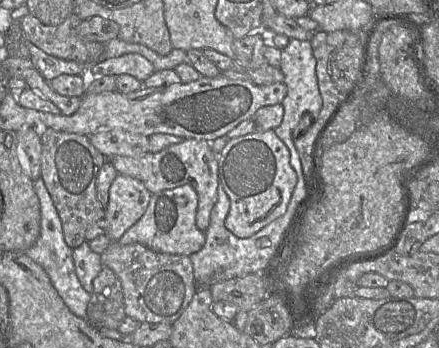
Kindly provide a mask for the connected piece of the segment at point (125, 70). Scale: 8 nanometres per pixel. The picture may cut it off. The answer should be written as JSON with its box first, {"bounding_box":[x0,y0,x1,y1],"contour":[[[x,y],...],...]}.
{"bounding_box":[88,53,155,82],"contour":[[[129,53],[119,57],[109,58],[93,64],[88,69],[89,77],[118,76],[128,74],[144,82],[155,69],[151,62],[137,53]]]}

